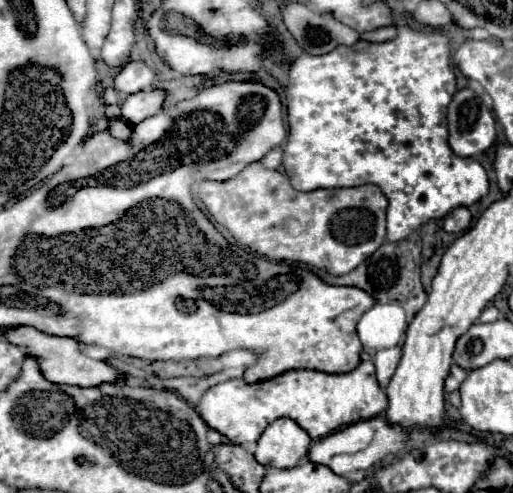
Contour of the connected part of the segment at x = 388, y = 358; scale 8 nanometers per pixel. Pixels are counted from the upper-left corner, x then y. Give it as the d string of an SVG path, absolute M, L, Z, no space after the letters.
M391 347L391 349L385 349L385 351L377 351L375 355L375 369L377 369L377 381L379 385L387 385L389 379L393 377L393 371L399 363L399 353L401 353L401 347Z

